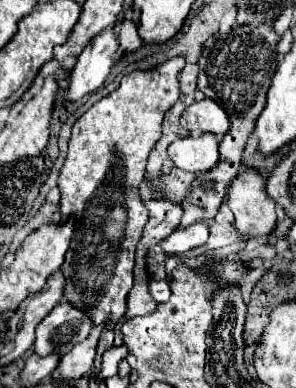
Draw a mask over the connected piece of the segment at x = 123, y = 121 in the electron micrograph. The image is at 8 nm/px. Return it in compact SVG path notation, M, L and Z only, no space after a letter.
M174 57L152 71L134 71L122 77L116 91L96 101L72 127L68 157L58 177L60 189L60 221L74 219L74 235L66 251L60 271L64 273L64 297L74 307L86 311L94 325L104 323L104 329L114 329L126 313L126 297L132 289L134 251L146 225L146 207L142 207L138 185L146 173L148 153L162 135L162 117L178 101L178 73L184 67L182 57Z

